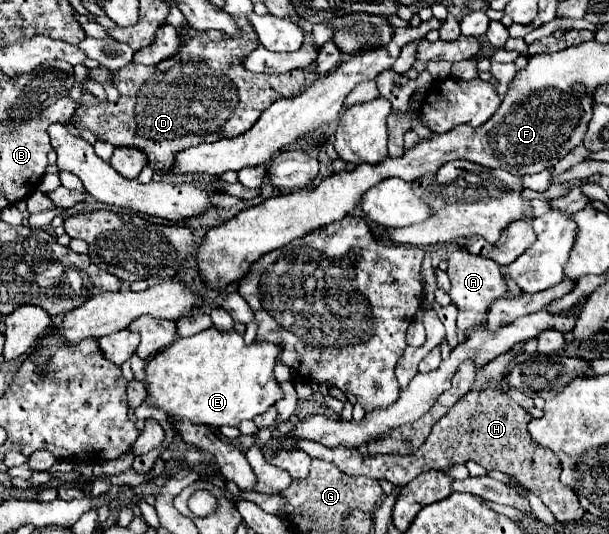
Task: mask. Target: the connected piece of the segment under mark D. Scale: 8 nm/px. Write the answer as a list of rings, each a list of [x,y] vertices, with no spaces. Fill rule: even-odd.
[[[237,16],[235,22],[241,26],[241,30],[245,30],[245,34],[237,38],[221,34],[221,30],[199,32],[185,22],[187,30],[179,28],[185,50],[155,66],[129,62],[117,72],[111,72],[105,66],[89,70],[89,80],[95,80],[103,86],[113,84],[121,98],[117,102],[105,100],[93,106],[77,106],[71,124],[91,130],[99,140],[105,140],[113,146],[135,146],[143,150],[149,156],[149,166],[155,172],[169,170],[169,166],[173,166],[173,154],[189,146],[243,134],[249,130],[249,126],[253,126],[253,122],[257,122],[261,110],[269,108],[277,98],[291,98],[299,94],[305,86],[305,72],[291,70],[287,74],[269,76],[245,70],[241,66],[241,58],[245,58],[249,50],[255,50],[259,40],[247,18]],[[213,90],[221,90],[221,98],[213,96]]]

